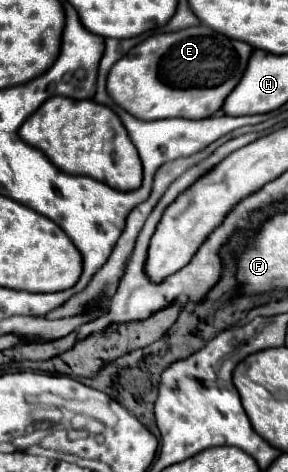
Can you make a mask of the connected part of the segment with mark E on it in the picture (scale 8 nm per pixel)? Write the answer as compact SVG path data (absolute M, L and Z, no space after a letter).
M209 26L153 34L121 60L107 78L109 96L139 120L207 118L215 114L245 72L253 48L247 42L217 34Z

